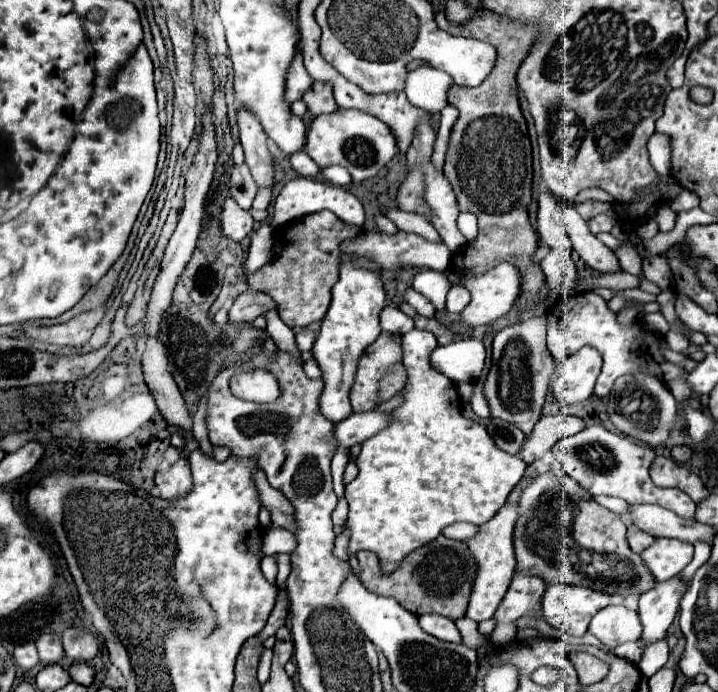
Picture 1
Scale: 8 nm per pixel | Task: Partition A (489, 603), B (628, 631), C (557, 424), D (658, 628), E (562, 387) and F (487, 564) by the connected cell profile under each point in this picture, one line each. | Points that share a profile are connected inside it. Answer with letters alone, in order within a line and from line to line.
A F
B
C
D
E

